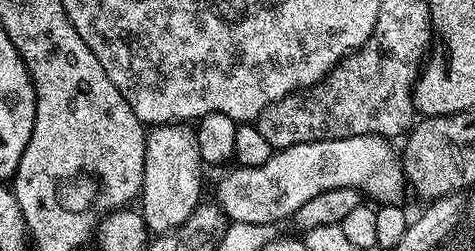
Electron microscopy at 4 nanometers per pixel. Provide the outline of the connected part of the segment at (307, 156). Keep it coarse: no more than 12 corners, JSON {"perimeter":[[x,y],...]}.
{"perimeter":[[377,134],[295,144],[217,182],[229,222],[284,223],[311,196],[403,190]]}

